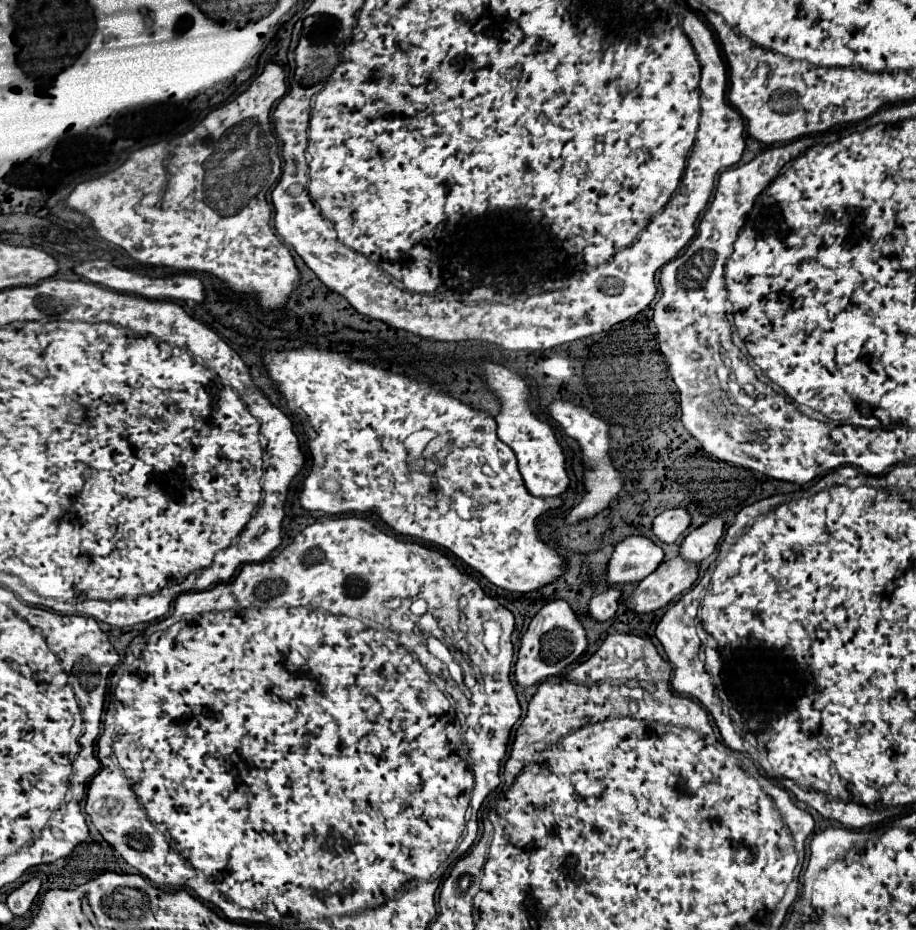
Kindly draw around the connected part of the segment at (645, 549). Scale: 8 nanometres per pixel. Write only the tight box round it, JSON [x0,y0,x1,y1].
[606,535,664,585]

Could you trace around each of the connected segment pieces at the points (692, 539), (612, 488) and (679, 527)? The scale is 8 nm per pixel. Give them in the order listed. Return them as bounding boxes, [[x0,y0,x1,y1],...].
[[680,517,726,563],[550,401,624,523],[654,507,692,543]]

